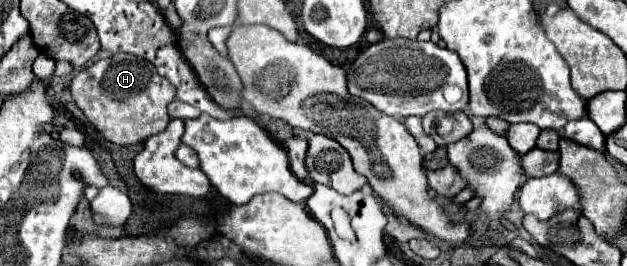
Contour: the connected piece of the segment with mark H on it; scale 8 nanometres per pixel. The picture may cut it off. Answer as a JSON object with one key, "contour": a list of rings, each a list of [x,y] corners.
{"contour":[[[126,53],[100,59],[76,73],[70,83],[70,93],[90,123],[116,145],[136,145],[164,131],[170,121],[166,107],[176,97],[174,85],[162,79],[150,61]]]}

